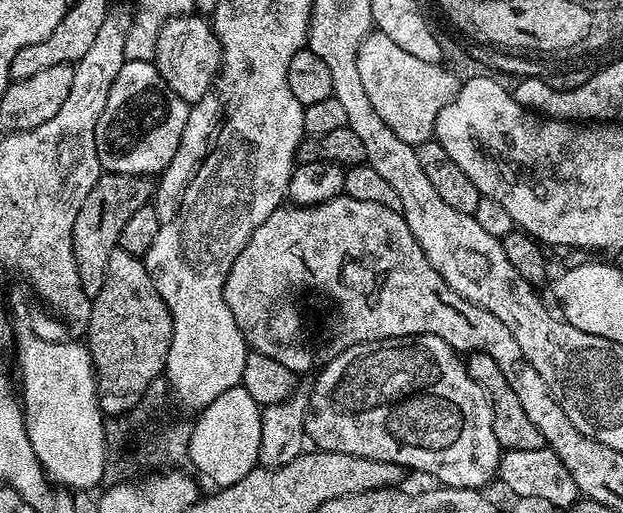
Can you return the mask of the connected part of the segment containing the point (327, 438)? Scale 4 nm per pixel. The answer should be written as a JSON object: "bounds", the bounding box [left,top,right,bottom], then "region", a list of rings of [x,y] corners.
{"bounds":[305,335,503,490],"region":[[[411,335],[352,345],[325,362],[316,377],[309,394],[305,432],[318,450],[390,461],[441,477],[440,484],[451,488],[484,490],[485,484],[497,477],[503,450],[499,439],[495,439],[489,396],[471,379],[457,350],[443,343],[443,339],[435,335]]]}

